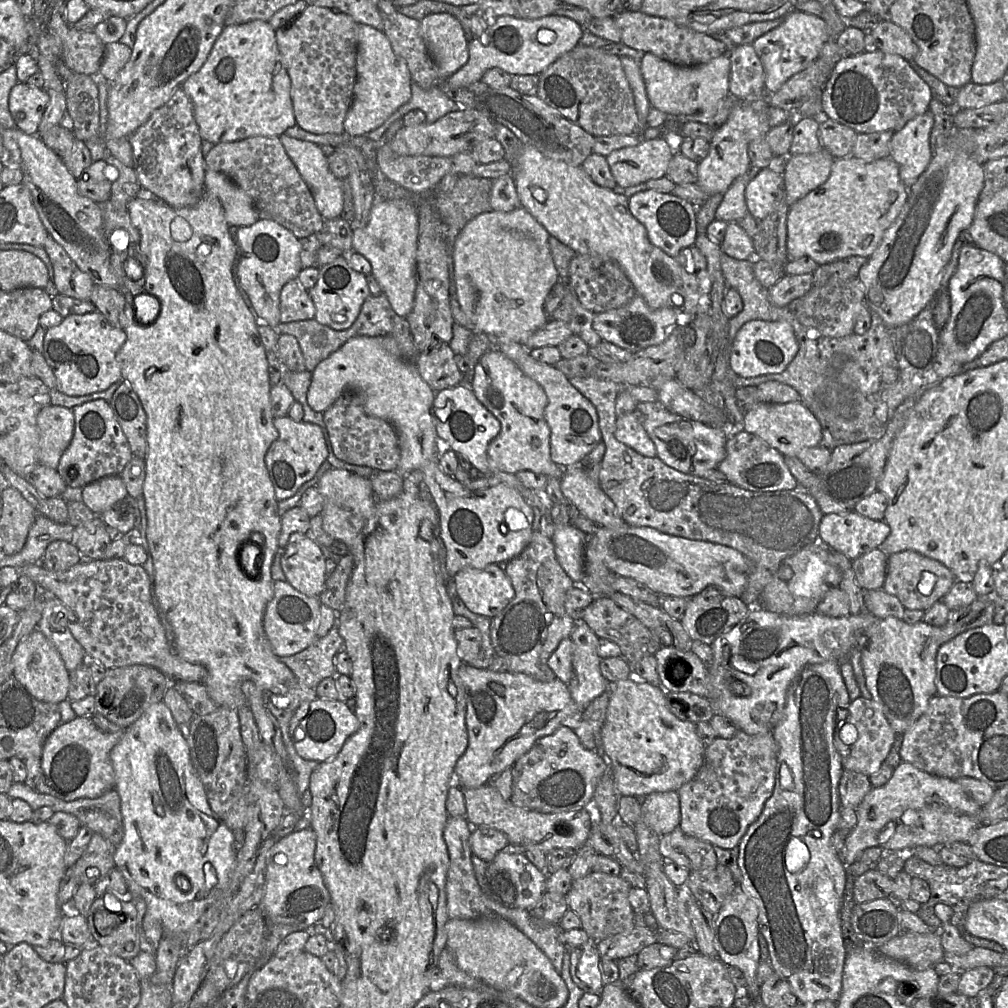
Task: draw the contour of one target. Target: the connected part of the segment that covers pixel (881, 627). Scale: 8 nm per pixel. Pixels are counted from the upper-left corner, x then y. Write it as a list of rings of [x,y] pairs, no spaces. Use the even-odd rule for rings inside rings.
[[[993,595],[978,597],[970,605],[952,611],[948,621],[943,626],[932,626],[924,621],[908,624],[902,619],[887,617],[876,620],[870,628],[870,639],[861,654],[861,663],[866,678],[866,686],[871,698],[877,702],[896,734],[905,733],[927,710],[929,701],[937,694],[935,683],[936,656],[939,648],[957,635],[985,624],[993,623]]]

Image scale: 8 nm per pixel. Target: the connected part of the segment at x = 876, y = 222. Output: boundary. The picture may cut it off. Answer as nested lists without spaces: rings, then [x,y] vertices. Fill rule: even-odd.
[[[854,156],[835,159],[828,179],[789,206],[786,247],[789,259],[809,256],[826,264],[849,256],[869,258],[907,200],[907,186],[890,157],[865,161]]]

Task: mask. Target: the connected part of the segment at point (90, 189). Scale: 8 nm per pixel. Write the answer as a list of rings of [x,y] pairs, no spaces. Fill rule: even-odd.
[[[95,161],[77,179],[78,193],[90,200],[101,203],[109,200],[112,183],[118,178],[115,167],[105,161]]]

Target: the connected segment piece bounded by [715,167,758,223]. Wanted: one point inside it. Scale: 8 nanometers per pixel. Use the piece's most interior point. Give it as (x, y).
(733, 207)

